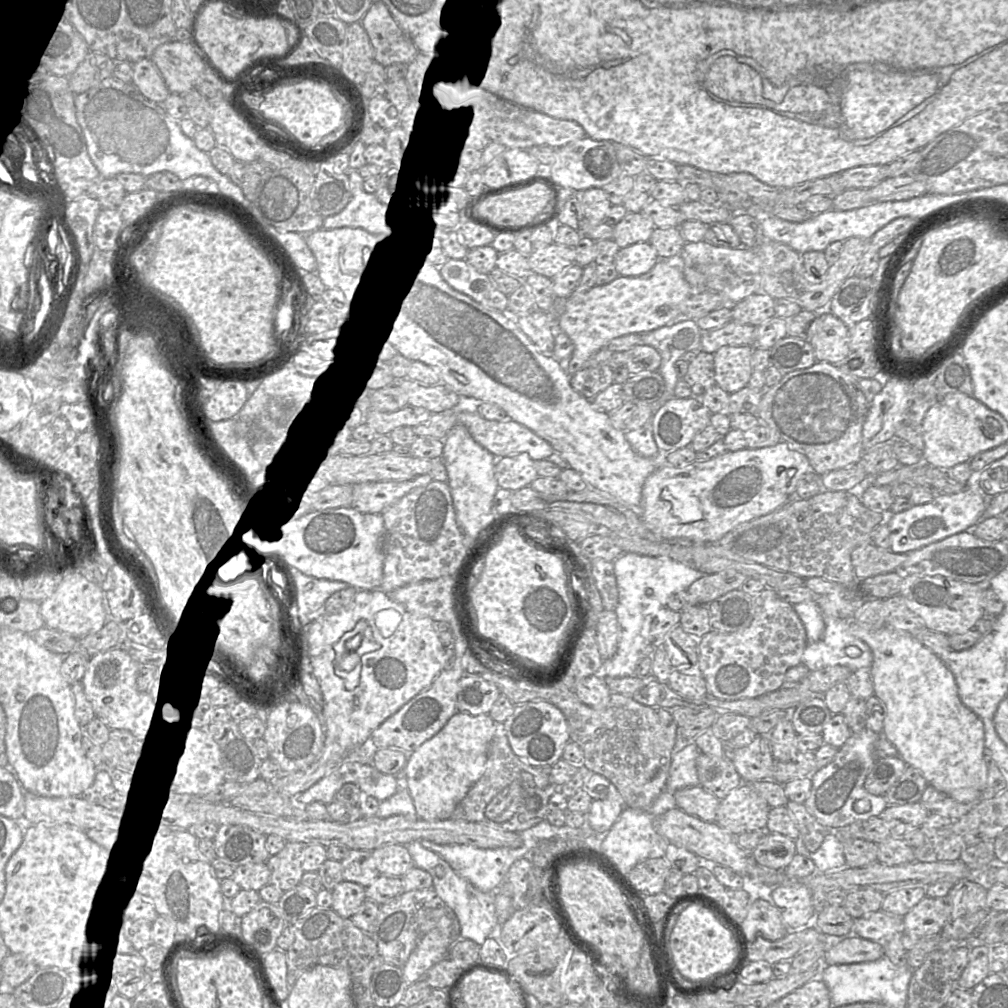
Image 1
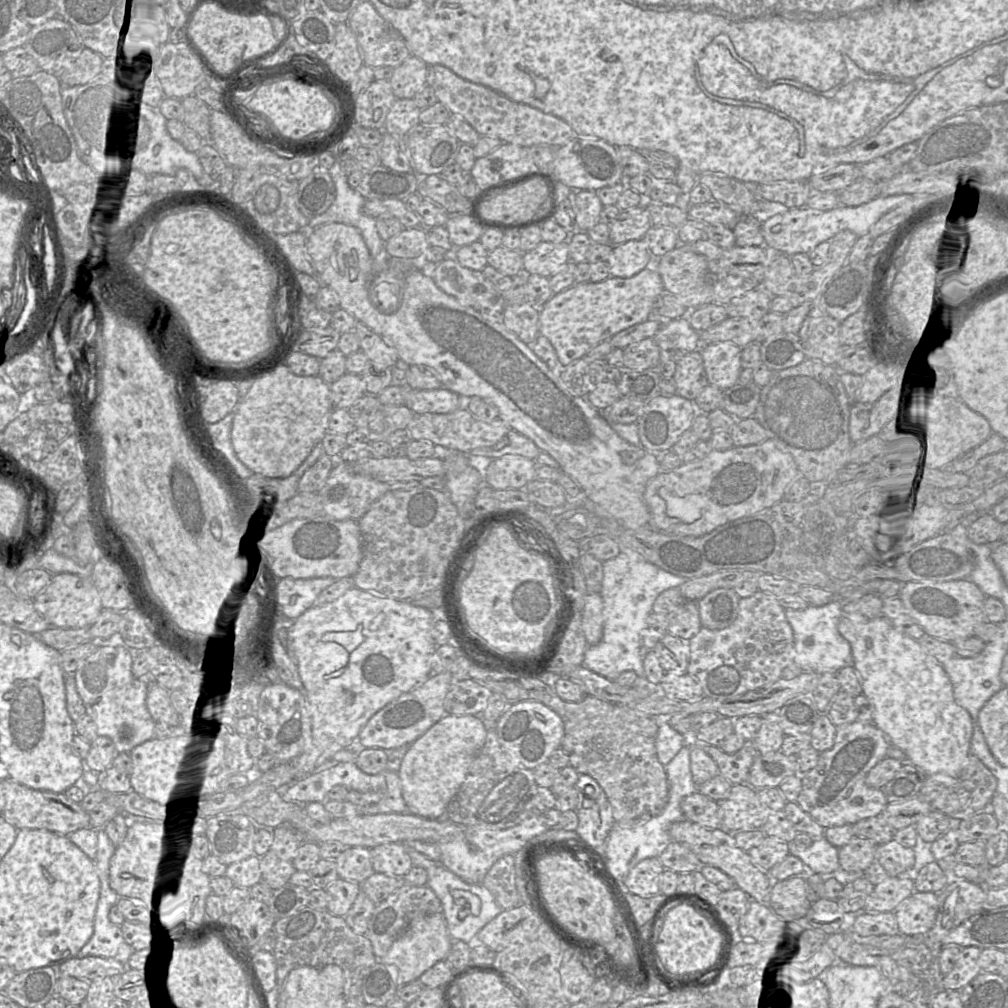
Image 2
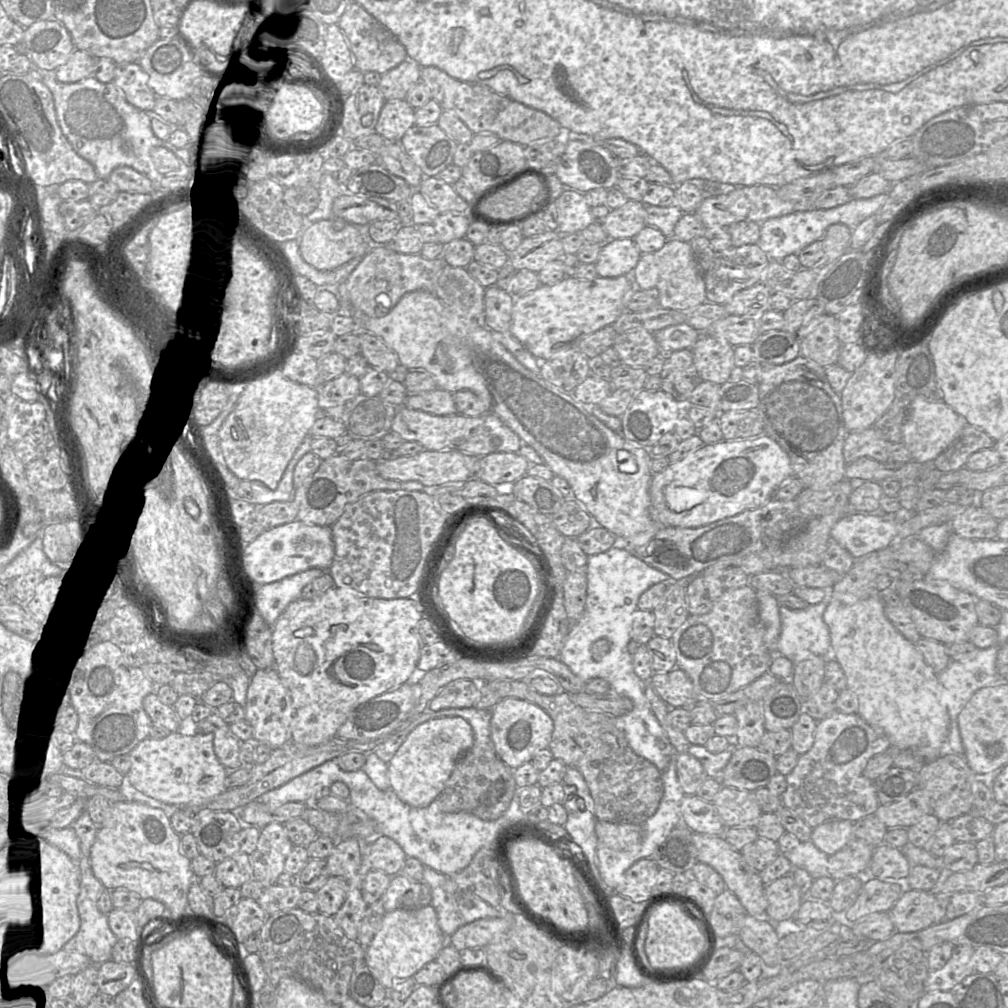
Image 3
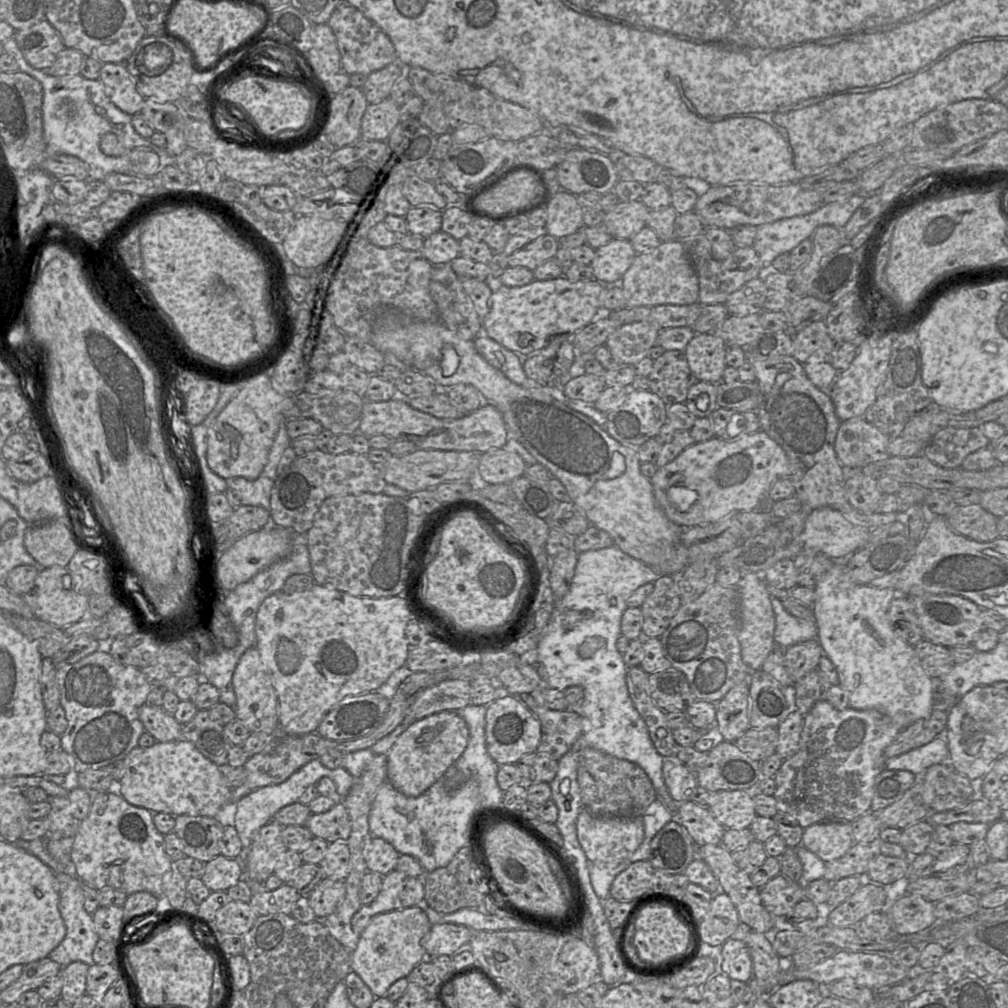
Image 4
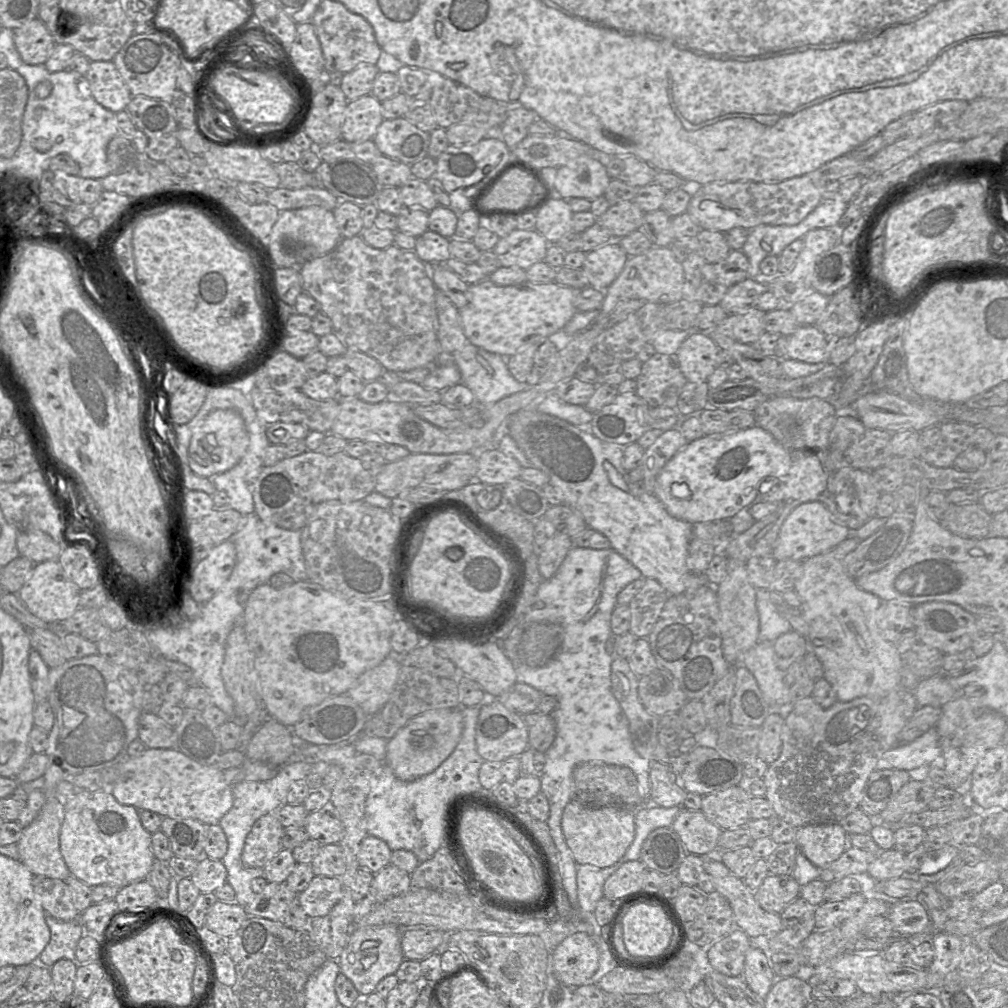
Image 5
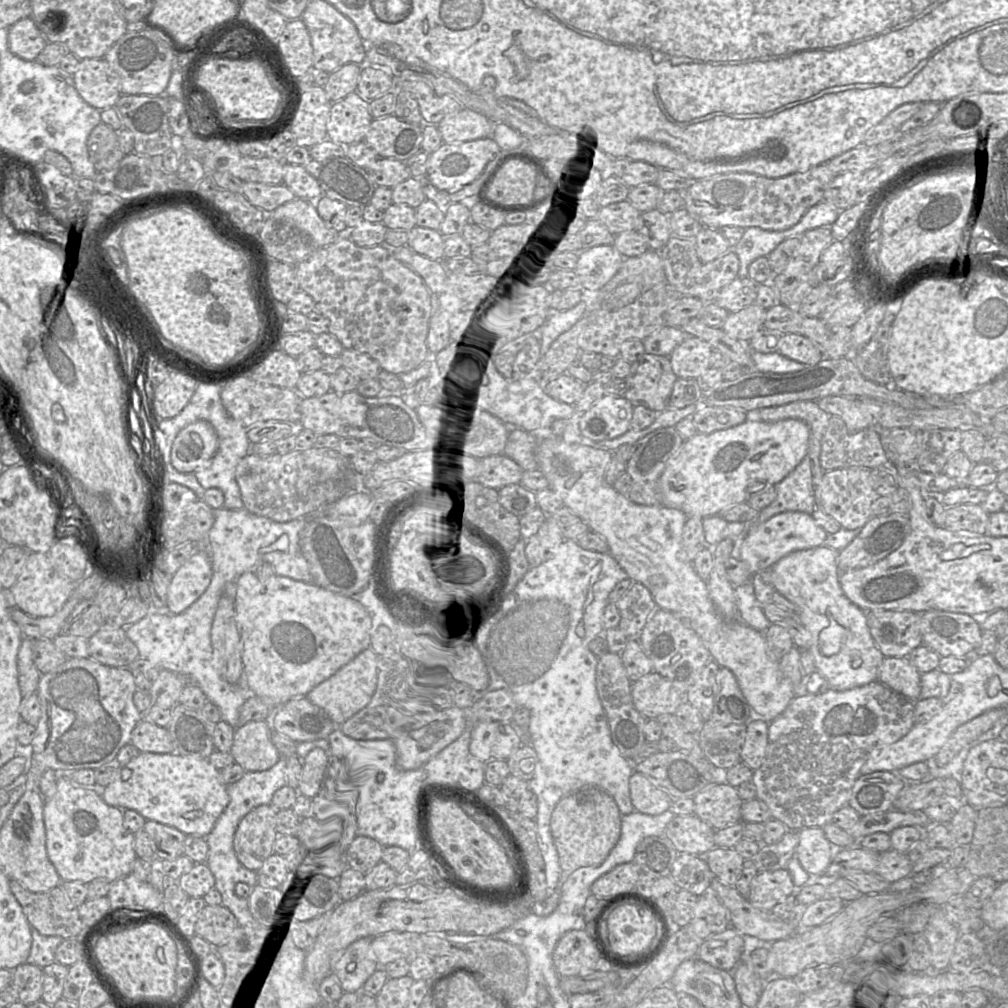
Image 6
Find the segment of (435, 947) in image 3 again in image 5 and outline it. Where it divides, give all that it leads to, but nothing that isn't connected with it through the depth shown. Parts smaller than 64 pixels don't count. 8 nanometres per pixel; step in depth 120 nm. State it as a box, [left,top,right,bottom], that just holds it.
[337,925,404,998]

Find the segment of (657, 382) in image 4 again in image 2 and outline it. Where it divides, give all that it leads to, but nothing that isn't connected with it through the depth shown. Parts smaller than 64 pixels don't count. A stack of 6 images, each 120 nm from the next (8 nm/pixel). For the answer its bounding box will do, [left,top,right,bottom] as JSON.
[673,350,709,401]

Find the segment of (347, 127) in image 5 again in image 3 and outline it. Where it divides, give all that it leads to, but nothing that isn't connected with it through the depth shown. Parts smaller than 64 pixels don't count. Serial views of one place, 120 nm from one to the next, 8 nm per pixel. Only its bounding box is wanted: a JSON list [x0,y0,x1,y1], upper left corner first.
[375,99,414,141]

